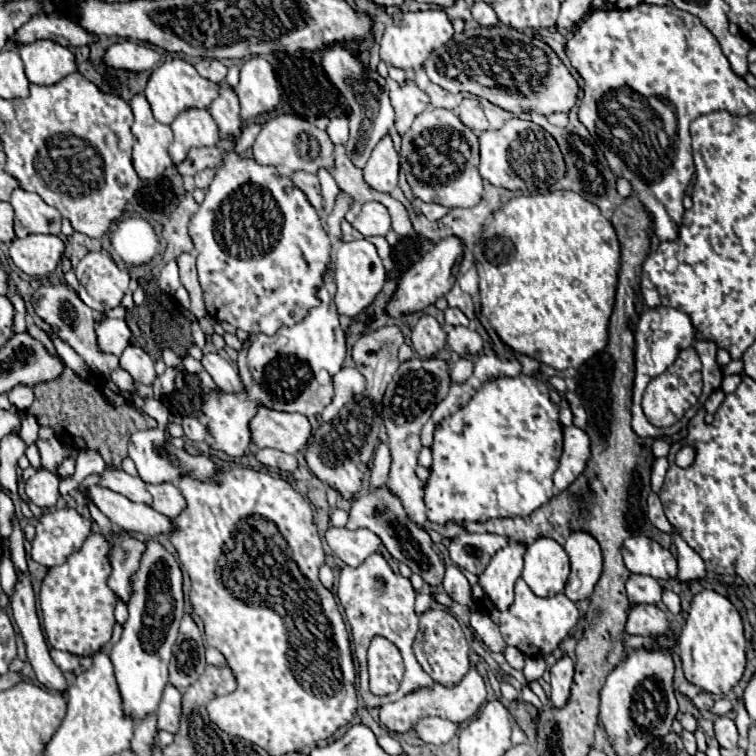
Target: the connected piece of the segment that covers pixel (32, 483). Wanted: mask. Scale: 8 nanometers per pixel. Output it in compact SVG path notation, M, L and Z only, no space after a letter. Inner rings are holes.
M39 470L35 476L27 480L25 488L27 488L27 498L39 508L53 508L61 498L59 478L49 470Z

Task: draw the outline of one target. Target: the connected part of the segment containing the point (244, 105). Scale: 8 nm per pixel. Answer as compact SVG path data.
M253 56L243 62L241 80L235 92L241 102L241 122L265 112L273 112L281 98L273 66L261 56Z

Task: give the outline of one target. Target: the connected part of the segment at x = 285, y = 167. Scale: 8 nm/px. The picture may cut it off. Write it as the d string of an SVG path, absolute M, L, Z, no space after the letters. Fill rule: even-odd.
M287 114L267 120L259 136L255 138L251 150L255 162L265 166L275 166L283 176L291 176L295 170L305 170L315 174L317 168L329 168L333 164L333 144L329 136L323 130L315 128L311 122Z

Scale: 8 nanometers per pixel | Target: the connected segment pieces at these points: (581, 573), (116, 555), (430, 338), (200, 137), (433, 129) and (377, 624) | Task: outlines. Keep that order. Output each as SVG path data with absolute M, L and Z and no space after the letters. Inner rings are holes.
M571 532L563 548L571 562L565 596L573 602L589 598L603 568L603 554L599 542L595 542L595 538L587 532Z
M113 534L108 536L108 540L112 546L107 554L111 564L107 586L111 586L115 596L127 604L131 600L131 576L139 570L139 558L143 556L145 542L131 534Z
M421 316L419 322L413 326L411 342L413 350L419 356L431 358L435 356L435 352L445 348L445 330L433 316Z
M185 110L175 118L171 130L175 134L175 140L169 146L169 154L175 164L185 160L189 148L215 146L219 140L219 128L215 126L209 110Z
M427 108L421 112L411 130L403 136L401 154L409 164L409 186L415 198L435 202L447 208L471 208L481 200L483 180L479 176L479 144L477 136L449 110Z
M373 554L369 556L361 566L357 568L349 568L345 566L341 570L341 578L339 578L339 586L337 586L337 596L339 596L339 602L341 606L345 608L345 616L347 616L347 622L351 626L351 633L353 636L354 655L359 660L359 666L361 666L361 696L365 700L367 706L373 706L373 708L379 708L381 704L387 704L387 702L395 702L399 700L401 696L413 692L415 688L419 686L431 686L433 680L429 674L425 674L425 670L419 666L419 662L415 660L413 656L413 638L417 634L417 614L413 610L413 604L415 604L415 590L411 586L411 580L401 576L401 574L395 574L391 570L391 566L387 564L387 560L381 556L381 554ZM375 636L383 636L387 638L389 642L393 642L403 660L405 660L405 676L401 680L401 688L395 692L395 694L387 694L387 696L375 696L371 690L369 690L369 676L367 676L367 646L371 644L371 640Z

